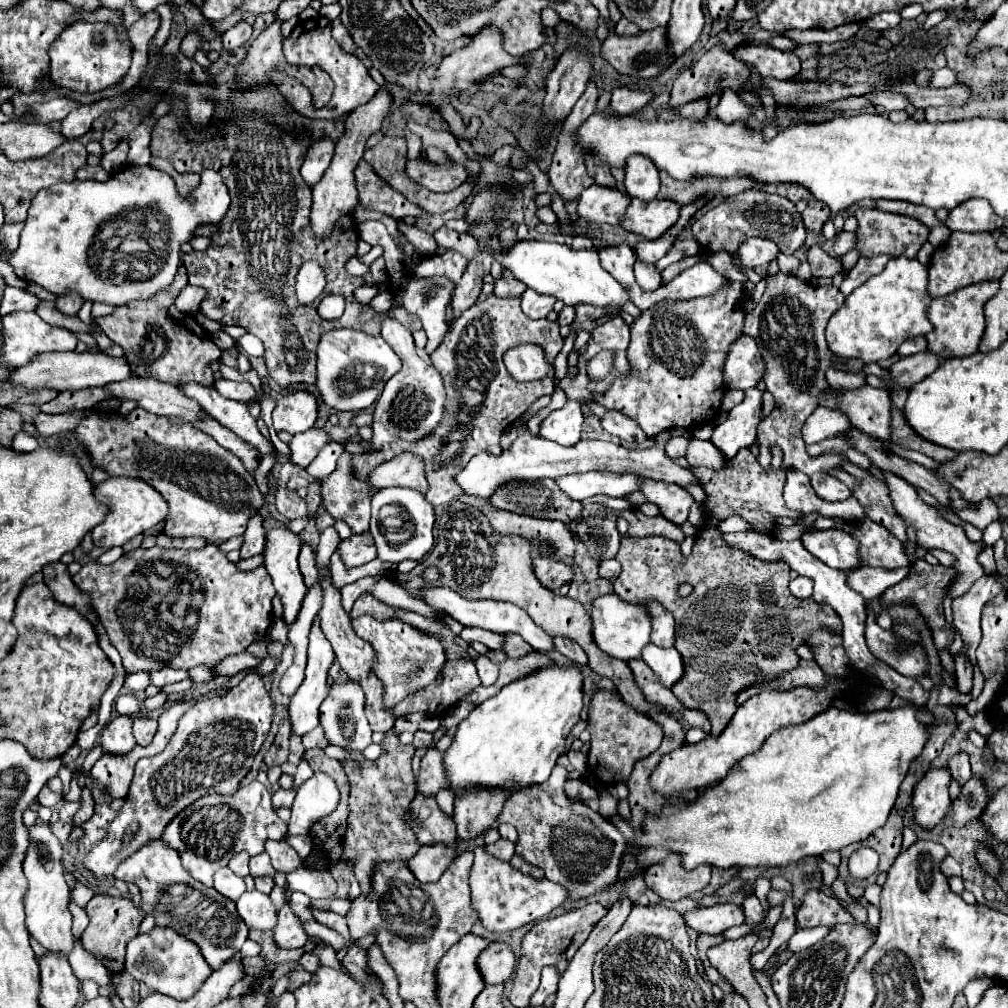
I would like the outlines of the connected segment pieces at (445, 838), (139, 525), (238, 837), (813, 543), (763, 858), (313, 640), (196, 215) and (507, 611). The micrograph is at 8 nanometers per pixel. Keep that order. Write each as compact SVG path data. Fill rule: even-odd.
M415 795L409 807L409 823L421 845L439 841L451 845L457 837L453 815L443 813L431 795Z
M109 477L107 481L99 483L95 489L95 495L109 507L107 519L103 523L99 523L91 535L93 535L93 543L97 547L121 547L125 545L129 539L133 539L135 535L143 533L143 529L151 529L157 523L161 523L167 515L167 503L163 499L161 493L157 493L149 483L145 483L143 479L133 479L133 477Z
M253 781L239 789L237 795L205 795L177 815L163 835L169 847L177 849L181 855L183 867L191 873L193 879L203 885L213 885L213 873L219 867L225 867L233 855L247 851L249 855L259 855L265 851L265 841L281 841L287 833L287 823L283 823L273 805L271 793L259 783Z
M827 529L827 531L807 531L801 535L801 543L805 549L821 559L825 565L841 571L849 571L859 567L857 559L857 541L851 533L843 529Z
M913 703L881 711L847 711L829 707L807 723L801 723L801 727L779 729L757 753L741 759L721 783L705 789L693 805L665 805L659 817L647 815L645 833L629 843L619 873L639 873L633 861L635 851L639 847L657 845L659 841L669 841L669 847L681 853L685 869L695 869L703 863L727 869L789 865L807 855L815 857L825 851L839 851L851 843L867 839L875 829L885 825L911 761L921 755L923 745L927 743L929 725L917 719L921 709L925 707Z
M315 617L313 627L311 627L311 635L309 635L309 661L307 661L307 669L305 669L305 681L299 685L297 693L291 697L291 703L289 703L293 733L305 735L305 733L309 733L311 729L315 729L319 725L319 707L325 701L325 695L329 693L327 677L329 677L329 669L331 669L333 661L335 661L333 647L329 643L329 639L325 639L325 633L321 631L319 617Z
M123 165L107 181L73 179L71 183L57 183L39 191L21 231L21 243L13 253L7 253L7 261L19 279L33 281L55 295L71 289L83 299L109 305L151 299L171 285L181 263L181 245L189 243L201 225L219 223L229 205L229 189L213 169L201 173L201 183L191 193L179 195L173 177L165 171L151 165ZM133 211L137 211L135 227L131 223ZM127 237L129 241L141 241L143 251L133 251L131 255L141 257L145 263L143 279L135 279L129 273L135 265L121 247ZM113 271L125 273L125 281L115 283Z
M425 587L421 591L421 595L423 595L425 603L429 603L435 609L443 609L447 615L457 619L463 627L479 627L479 629L487 629L487 631L499 631L499 633L517 633L537 651L553 649L553 639L545 631L541 631L533 623L533 619L529 619L529 615L525 611L521 611L521 607L513 607L513 603L469 601L469 599L463 599L461 595L457 595L455 591L451 591L449 587Z

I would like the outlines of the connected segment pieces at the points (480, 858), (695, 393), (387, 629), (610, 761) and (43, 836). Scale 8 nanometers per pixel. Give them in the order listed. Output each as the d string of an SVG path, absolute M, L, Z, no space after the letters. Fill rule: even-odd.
M485 843L475 849L475 863L471 867L469 885L473 893L473 907L477 909L479 919L489 931L511 931L525 923L539 921L553 909L561 907L565 901L569 901L569 891L565 891L565 887L559 887L545 877L535 879L521 873L511 863L493 857L485 849Z
M731 281L723 291L717 291L715 295L675 301L673 305L653 305L651 309L643 311L641 317L631 325L631 345L627 349L633 373L629 377L617 377L613 387L603 397L597 397L597 403L609 409L617 409L635 419L651 437L655 437L661 429L689 429L711 423L719 411L719 401L723 397L723 361L727 357L729 345L743 331L745 313L739 307L741 293L743 285L739 281Z
M363 615L353 619L353 631L361 639L365 639L375 651L373 673L383 683L385 709L397 707L397 703L401 703L401 699L405 699L405 695L413 695L413 691L425 689L429 683L435 681L441 667L445 667L447 655L445 655L443 643L435 635L419 631L417 627L403 623L399 619L379 621L369 615ZM415 667L421 667L423 671L416 673Z
M597 691L589 705L589 725L587 731L591 733L591 749L587 755L587 767L595 775L595 779L603 785L625 783L633 771L635 761L641 757L651 755L663 739L663 729L659 723L653 723L643 713L637 713L629 707L617 693Z
M29 827L31 845L27 849L27 857L23 861L25 877L29 879L29 889L25 895L25 913L27 913L27 929L31 937L35 937L47 951L69 955L75 947L75 937L71 931L73 915L67 909L65 895L69 895L69 885L63 877L61 865L61 843L51 833L49 827Z

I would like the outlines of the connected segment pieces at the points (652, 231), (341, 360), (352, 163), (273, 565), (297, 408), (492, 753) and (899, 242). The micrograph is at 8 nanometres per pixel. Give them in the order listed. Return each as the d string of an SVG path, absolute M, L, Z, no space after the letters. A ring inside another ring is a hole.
M631 199L623 227L631 233L639 233L645 239L657 239L677 223L681 205L669 199L653 199L643 203L641 199Z
M337 329L321 335L319 347L317 347L317 389L321 399L335 411L361 411L367 409L377 401L381 395L385 383L391 379L393 373L401 369L401 359L397 359L397 353L385 339L381 337L369 337L361 331L351 331L351 329Z
M379 89L373 99L357 109L353 109L347 119L345 119L345 133L339 139L335 147L333 161L329 169L325 171L325 177L313 187L313 207L311 207L311 229L317 239L327 239L333 233L333 227L339 217L343 215L353 215L359 199L357 199L357 187L355 187L355 177L353 171L357 167L357 161L363 157L365 151L365 141L381 129L385 117L393 111L393 97L387 89Z
M273 529L267 533L267 545L263 551L265 567L273 579L277 595L283 601L283 621L287 625L297 621L307 593L297 563L297 551L301 551L301 543L289 529Z
M293 391L281 397L273 409L275 431L289 431L293 435L311 429L317 421L319 399L307 391Z
M555 662L539 668L526 677L505 685L495 697L483 701L471 711L471 715L459 723L453 745L445 751L445 769L449 775L449 789L455 793L465 787L501 787L517 785L519 789L527 785L537 785L547 781L555 761L567 753L567 735L579 723L583 709L583 673L574 665L560 666Z
M857 209L855 217L859 221L859 229L857 229L857 251L861 257L877 257L881 253L899 257L905 255L909 259L917 257L921 245L927 241L929 237L929 227L925 227L923 223L919 223L913 217L907 215L895 215L895 213L885 213L879 209ZM859 215L859 217L857 217Z

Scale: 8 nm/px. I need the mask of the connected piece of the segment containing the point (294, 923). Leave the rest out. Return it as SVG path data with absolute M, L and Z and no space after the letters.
M283 907L279 911L279 921L275 925L275 941L279 947L303 947L307 943L307 931L303 921L291 911L291 907Z

